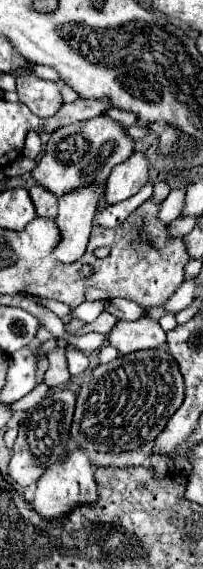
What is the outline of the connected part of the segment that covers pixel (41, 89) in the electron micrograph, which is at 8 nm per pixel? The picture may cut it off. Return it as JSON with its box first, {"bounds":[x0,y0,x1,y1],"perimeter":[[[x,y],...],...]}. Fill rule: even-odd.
{"bounds":[17,72,61,118],"perimeter":[[[33,72],[17,78],[19,100],[39,118],[49,118],[61,108],[61,92],[55,82],[41,80]]]}

